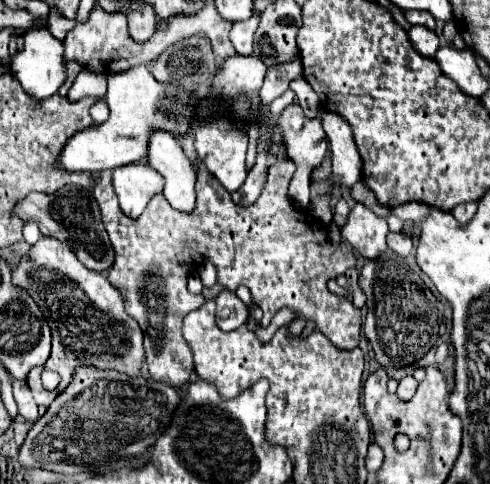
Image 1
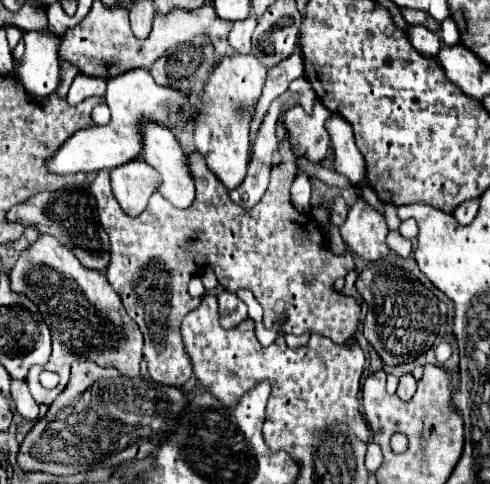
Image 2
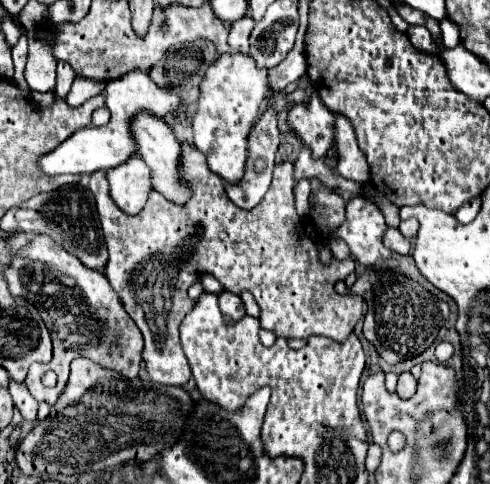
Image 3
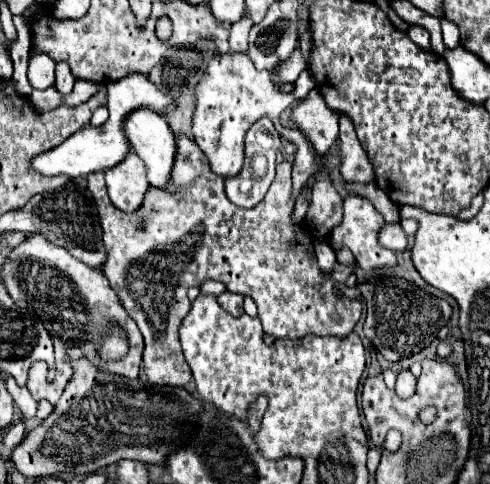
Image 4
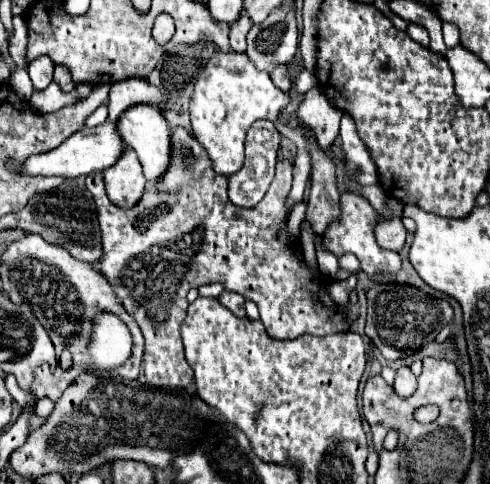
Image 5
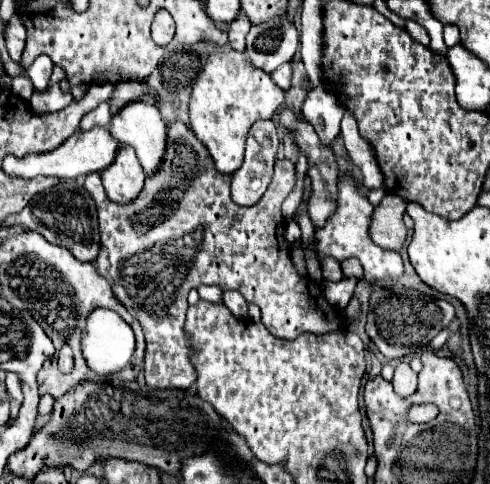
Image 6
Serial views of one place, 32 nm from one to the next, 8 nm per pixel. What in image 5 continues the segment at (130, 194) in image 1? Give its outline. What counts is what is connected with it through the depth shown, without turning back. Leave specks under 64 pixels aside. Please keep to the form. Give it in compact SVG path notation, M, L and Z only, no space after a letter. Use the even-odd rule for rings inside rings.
M126 148L124 156L120 156L118 164L104 170L104 182L106 182L108 198L116 206L128 210L140 202L140 198L144 194L146 178L144 178L142 164L140 164L136 152L132 152L132 148Z

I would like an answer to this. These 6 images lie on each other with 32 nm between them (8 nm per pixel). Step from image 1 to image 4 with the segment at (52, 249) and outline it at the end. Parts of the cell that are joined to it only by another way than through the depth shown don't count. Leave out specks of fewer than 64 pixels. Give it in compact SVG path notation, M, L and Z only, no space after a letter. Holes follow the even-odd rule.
M32 234L26 242L16 246L4 268L2 268L2 280L14 300L24 300L36 308L36 314L48 328L52 340L54 340L54 350L56 350L56 378L54 382L46 382L46 370L42 374L42 380L28 380L28 390L36 400L48 400L50 404L56 404L64 386L68 384L72 376L70 364L64 360L70 356L70 360L76 358L90 358L92 362L98 360L96 348L100 346L96 332L92 332L92 324L100 324L100 320L116 320L124 332L128 332L128 356L120 364L102 364L104 370L122 374L126 378L138 378L140 362L142 362L142 350L144 350L144 340L142 334L136 326L136 322L128 316L124 306L120 304L116 292L108 284L108 278L94 268L88 268L84 262L76 260L70 252L64 248L52 244L40 234Z

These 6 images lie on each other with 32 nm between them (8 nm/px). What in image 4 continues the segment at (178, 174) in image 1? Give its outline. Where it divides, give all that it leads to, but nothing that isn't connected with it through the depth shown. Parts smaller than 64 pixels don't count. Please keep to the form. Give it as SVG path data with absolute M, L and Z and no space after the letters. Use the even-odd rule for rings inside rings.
M136 110L126 120L126 132L128 132L128 140L134 148L134 152L144 160L144 164L148 168L150 184L158 190L170 192L170 174L172 174L172 166L174 166L178 148L176 148L176 138L174 138L170 126L166 124L166 120L152 110Z

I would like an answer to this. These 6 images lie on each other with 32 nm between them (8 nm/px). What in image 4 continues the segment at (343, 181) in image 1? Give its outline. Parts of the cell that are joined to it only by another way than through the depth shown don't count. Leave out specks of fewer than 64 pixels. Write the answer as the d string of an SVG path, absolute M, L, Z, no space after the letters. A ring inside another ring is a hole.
M344 114L340 116L338 140L340 140L340 154L342 154L342 160L340 160L342 178L362 182L362 184L374 182L372 164L368 164L368 156L364 148L360 148L360 142L356 140L354 124Z

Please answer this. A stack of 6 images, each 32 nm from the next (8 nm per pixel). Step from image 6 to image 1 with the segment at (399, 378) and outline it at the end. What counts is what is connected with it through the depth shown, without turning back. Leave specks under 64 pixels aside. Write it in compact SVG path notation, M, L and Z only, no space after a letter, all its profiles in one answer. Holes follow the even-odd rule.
M406 376L398 384L398 398L400 400L410 400L416 394L416 388L418 388L418 382L414 380L414 376Z

